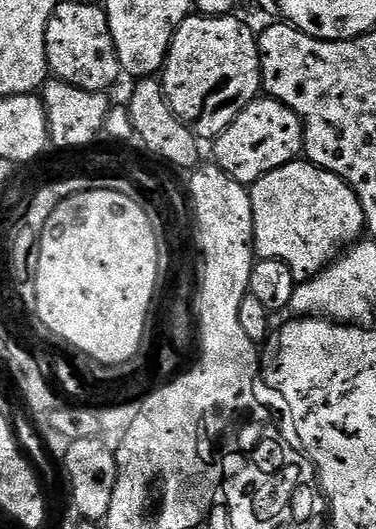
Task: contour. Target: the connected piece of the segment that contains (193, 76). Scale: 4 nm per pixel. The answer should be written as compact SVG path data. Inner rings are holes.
M189 16L173 34L163 67L163 89L169 107L184 126L190 126L198 139L216 140L225 129L262 93L261 65L257 34L236 16Z

